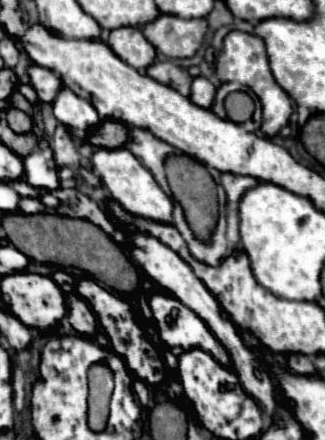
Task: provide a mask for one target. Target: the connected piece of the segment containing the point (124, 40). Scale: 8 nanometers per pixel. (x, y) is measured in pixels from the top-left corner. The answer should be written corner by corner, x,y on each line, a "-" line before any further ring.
116,28
108,34
108,46
112,46
112,52
118,58
124,58
132,68
136,70
146,70
154,58
156,50
154,46
144,38
140,28

